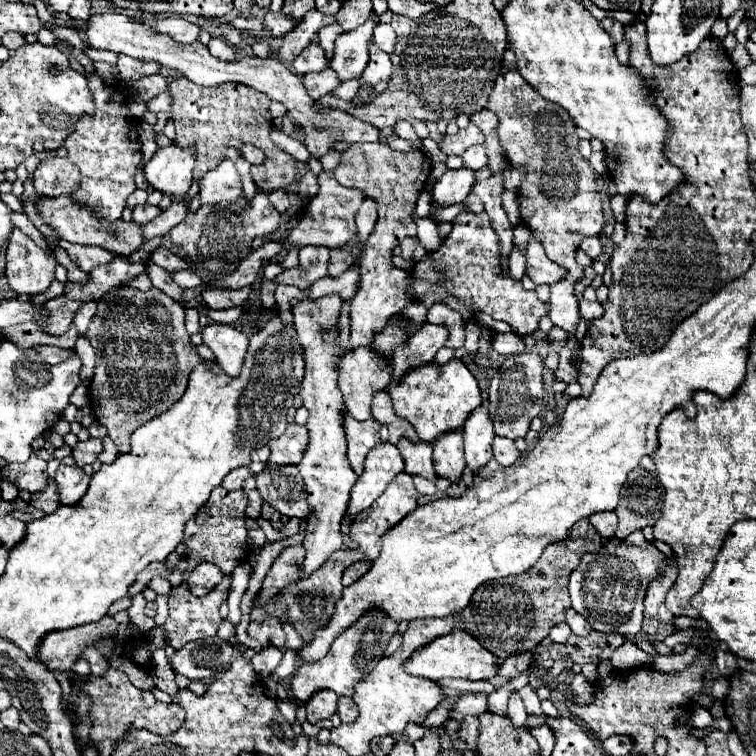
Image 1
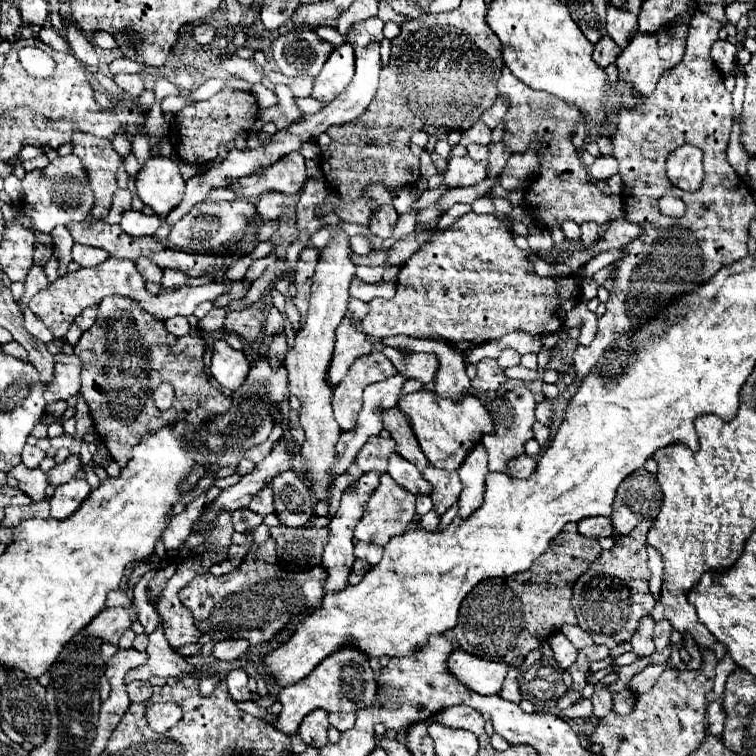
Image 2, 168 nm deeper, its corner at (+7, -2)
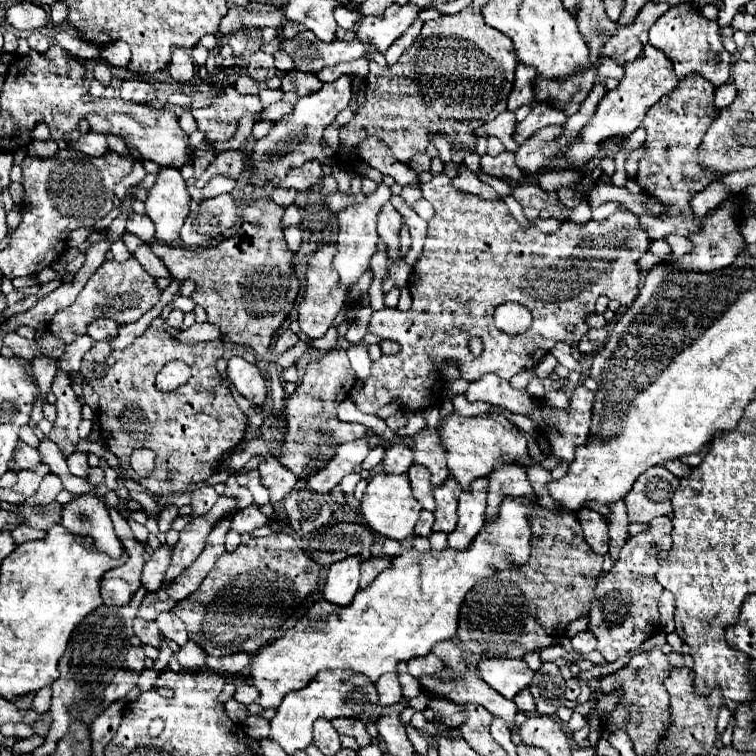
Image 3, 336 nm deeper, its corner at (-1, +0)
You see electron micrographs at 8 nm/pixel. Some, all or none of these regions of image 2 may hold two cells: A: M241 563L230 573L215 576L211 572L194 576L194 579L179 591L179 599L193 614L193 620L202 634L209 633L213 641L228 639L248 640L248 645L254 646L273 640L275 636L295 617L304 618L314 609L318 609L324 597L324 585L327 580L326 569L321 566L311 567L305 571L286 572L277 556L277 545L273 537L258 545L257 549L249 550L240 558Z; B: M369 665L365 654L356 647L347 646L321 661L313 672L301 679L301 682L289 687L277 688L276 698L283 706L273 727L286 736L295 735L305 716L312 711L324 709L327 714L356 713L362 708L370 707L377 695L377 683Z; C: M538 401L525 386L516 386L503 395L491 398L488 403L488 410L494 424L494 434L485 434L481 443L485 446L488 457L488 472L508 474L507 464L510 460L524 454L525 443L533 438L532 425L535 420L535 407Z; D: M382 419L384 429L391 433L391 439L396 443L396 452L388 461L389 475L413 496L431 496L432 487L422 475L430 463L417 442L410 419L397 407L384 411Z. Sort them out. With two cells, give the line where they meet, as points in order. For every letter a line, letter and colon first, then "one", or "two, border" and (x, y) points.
A: one
B: one
C: one
D: two, border (396, 451), (408, 460), (421, 472)

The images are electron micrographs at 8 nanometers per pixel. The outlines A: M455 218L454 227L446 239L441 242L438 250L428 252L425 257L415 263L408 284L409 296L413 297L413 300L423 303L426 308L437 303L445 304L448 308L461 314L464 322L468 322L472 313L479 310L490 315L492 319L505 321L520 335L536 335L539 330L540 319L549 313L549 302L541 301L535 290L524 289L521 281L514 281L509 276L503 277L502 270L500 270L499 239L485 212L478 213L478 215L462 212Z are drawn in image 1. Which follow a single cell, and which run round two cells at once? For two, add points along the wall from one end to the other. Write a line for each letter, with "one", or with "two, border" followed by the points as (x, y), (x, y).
A: one

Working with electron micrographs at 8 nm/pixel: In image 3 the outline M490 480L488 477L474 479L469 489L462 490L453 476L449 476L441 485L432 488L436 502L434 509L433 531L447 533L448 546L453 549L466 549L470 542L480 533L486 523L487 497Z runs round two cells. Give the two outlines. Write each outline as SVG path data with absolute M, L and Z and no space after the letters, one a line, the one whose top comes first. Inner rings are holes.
M449 476L444 483L434 486L432 492L436 502L433 531L451 533L458 521L458 497L462 487L453 476Z
M488 477L474 479L469 489L462 490L458 497L458 521L453 532L448 533L448 546L466 549L480 533L486 523L487 497L490 480Z

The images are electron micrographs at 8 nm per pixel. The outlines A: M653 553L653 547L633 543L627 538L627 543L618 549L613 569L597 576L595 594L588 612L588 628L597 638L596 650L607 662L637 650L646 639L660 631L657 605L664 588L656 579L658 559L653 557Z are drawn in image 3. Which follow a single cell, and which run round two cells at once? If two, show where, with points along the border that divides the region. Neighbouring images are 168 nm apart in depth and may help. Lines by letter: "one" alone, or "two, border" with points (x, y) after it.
A: one

